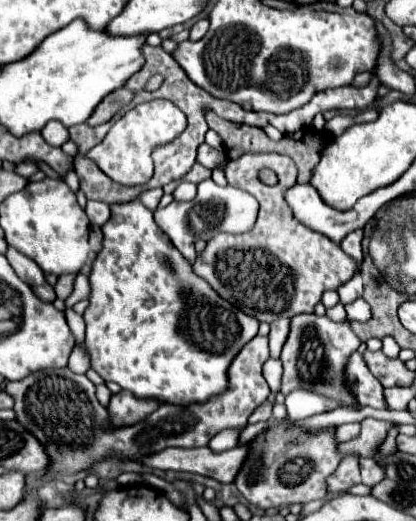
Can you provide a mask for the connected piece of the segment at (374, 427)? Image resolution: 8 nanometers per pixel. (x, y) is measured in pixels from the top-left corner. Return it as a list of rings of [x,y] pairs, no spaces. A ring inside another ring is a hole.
[[[365,418],[361,422],[361,432],[359,436],[351,438],[349,442],[343,444],[343,452],[357,452],[359,456],[373,456],[373,448],[385,440],[385,434],[389,430],[389,422],[375,420],[375,418]]]

